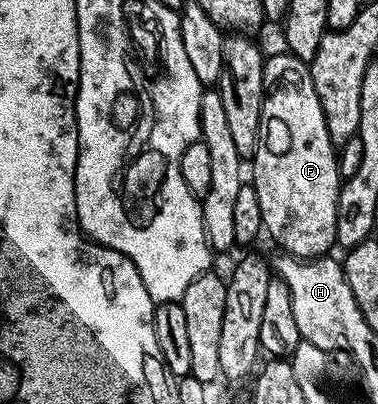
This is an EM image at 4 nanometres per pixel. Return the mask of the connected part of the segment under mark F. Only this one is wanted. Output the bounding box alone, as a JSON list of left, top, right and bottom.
[251,53,342,259]

